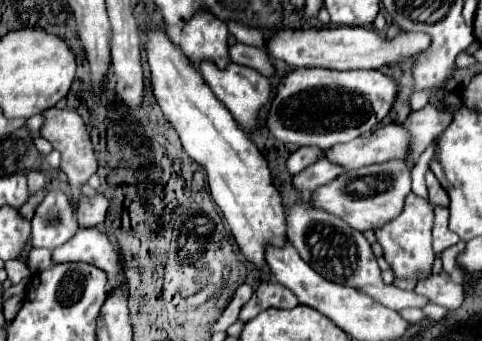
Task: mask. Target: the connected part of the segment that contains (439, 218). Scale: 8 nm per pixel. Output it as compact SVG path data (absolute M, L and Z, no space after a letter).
M436 207L434 215L436 215L434 231L432 231L432 235L434 235L434 251L436 251L436 255L440 255L444 249L456 245L460 241L460 237L448 229L448 209Z

